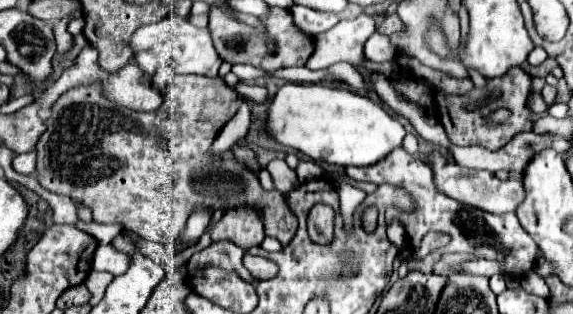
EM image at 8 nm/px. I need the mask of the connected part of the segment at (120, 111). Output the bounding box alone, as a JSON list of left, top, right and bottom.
[36,75,298,253]

